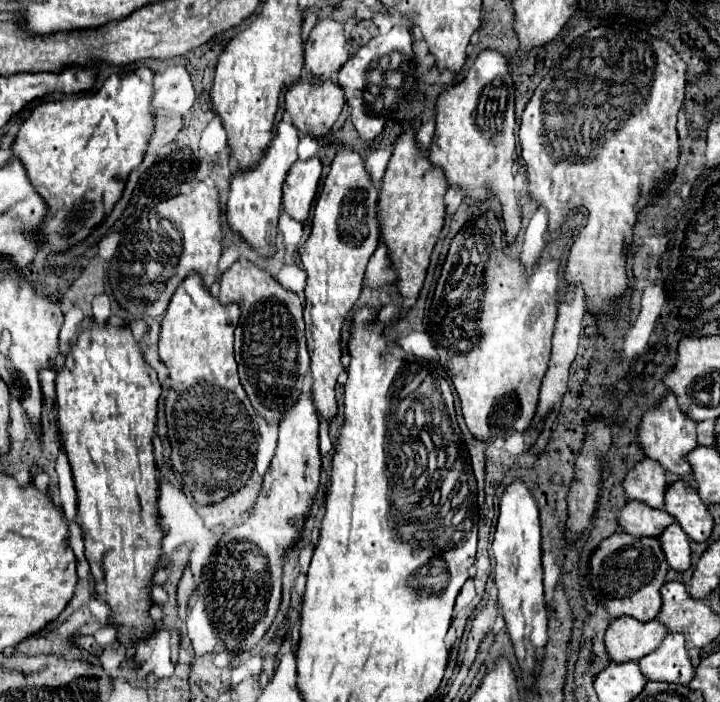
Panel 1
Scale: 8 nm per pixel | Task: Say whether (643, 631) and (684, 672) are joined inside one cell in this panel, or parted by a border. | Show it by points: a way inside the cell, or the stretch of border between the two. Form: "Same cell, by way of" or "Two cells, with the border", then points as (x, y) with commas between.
Two cells, with the border (638, 661), (650, 654), (650, 652), (654, 652), (669, 633)

